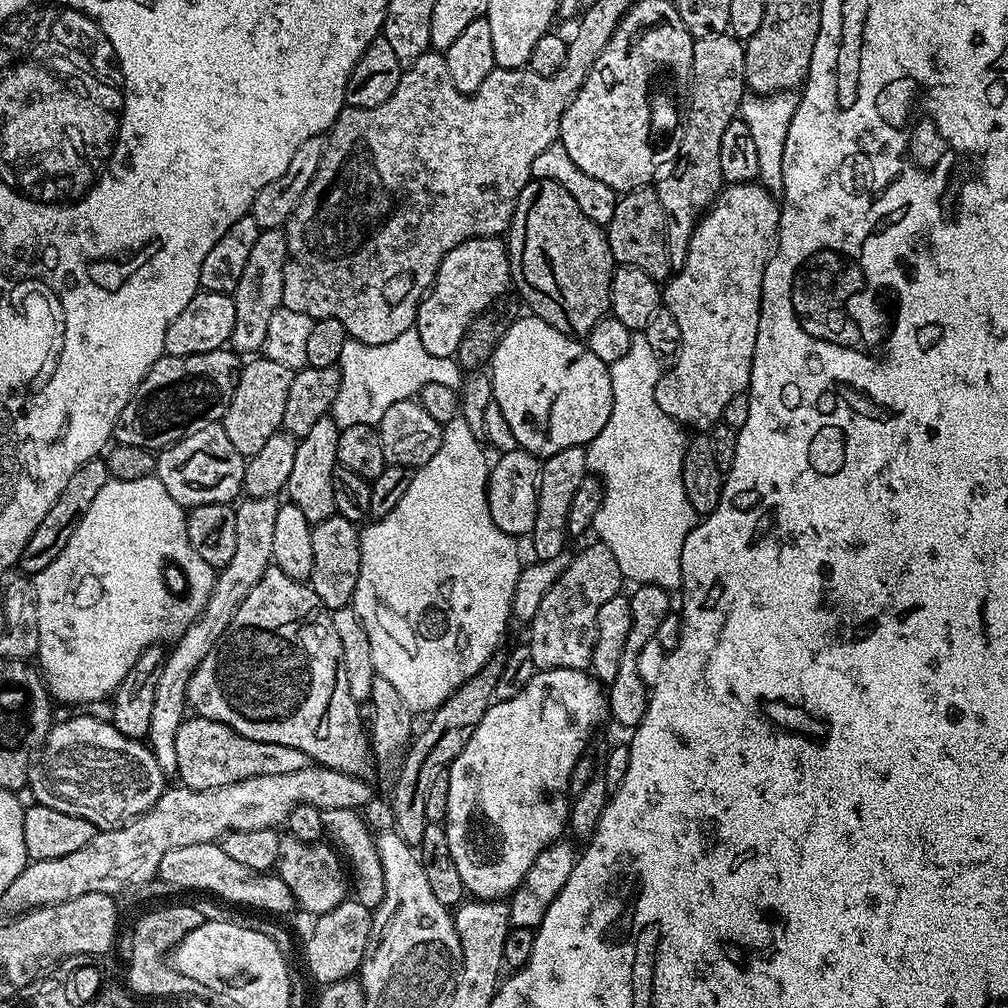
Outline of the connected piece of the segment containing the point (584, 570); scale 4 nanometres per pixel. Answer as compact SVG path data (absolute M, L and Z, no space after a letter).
M593 542L584 548L568 564L568 569L557 575L548 592L541 598L536 613L530 616L532 633L526 646L534 658L537 669L578 668L587 669L592 663L592 651L596 641L598 610L602 602L610 602L620 591L622 577L614 554L605 544Z

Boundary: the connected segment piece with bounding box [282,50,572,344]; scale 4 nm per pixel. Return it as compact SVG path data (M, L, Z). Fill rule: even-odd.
M429 50L423 52L420 57L414 63L407 65L400 73L400 81L398 86L394 90L394 94L390 94L390 98L386 98L386 102L382 102L378 106L373 108L350 108L345 106L338 114L338 118L333 122L330 131L326 136L326 143L324 144L324 153L320 159L320 165L318 170L314 174L314 178L310 182L310 186L306 186L306 190L300 196L299 202L296 203L296 209L293 210L291 216L288 217L286 225L286 235L288 237L288 259L284 266L284 285L282 286L282 294L284 295L283 307L290 310L298 310L302 314L311 316L313 321L326 318L338 319L342 322L342 326L345 327L347 335L353 340L358 340L366 344L386 344L391 340L397 340L404 331L411 329L413 324L408 321L410 314L386 314L386 310L396 304L398 300L402 300L402 296L406 292L410 292L412 288L412 282L426 282L430 278L430 283L435 284L437 275L440 271L440 263L445 260L446 257L451 256L453 252L457 251L467 240L472 240L475 236L496 236L499 234L507 233L511 222L512 215L516 212L516 202L520 199L522 190L533 179L532 175L532 163L534 158L538 158L538 154L542 154L542 150L546 150L551 144L557 143L560 138L560 120L564 117L564 112L572 105L572 97L568 95L561 95L556 93L551 88L551 84L554 84L553 77L551 76L539 76L534 74L530 70L513 70L510 68L501 68L499 66L492 69L492 73L486 78L486 82L482 82L482 86L477 92L471 93L471 95L459 92L454 85L452 85L452 79L448 73L448 61L439 51Z

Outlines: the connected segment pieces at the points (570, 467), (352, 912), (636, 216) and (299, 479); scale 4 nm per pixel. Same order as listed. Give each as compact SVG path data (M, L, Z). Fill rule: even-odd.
M584 448L558 450L558 454L547 457L540 466L538 502L536 503L536 517L530 533L532 548L536 551L537 561L555 561L555 556L564 548L564 543L570 540L568 534L568 515L570 502L574 502L574 493L584 476L589 475L588 454Z
M348 898L334 910L319 913L315 917L316 925L308 936L308 972L320 986L355 977L359 973L370 948L368 939L374 936L372 915L369 908L357 899Z
M651 187L623 193L616 201L614 218L606 225L606 231L612 258L617 265L642 270L657 282L669 279L674 265L668 254L668 218Z
M325 418L314 422L314 426L310 426L308 433L299 437L296 446L294 470L290 470L290 478L286 485L286 496L291 504L296 506L298 510L302 510L304 517L313 526L336 515L332 475L338 466L336 451L339 441L340 432L334 420Z

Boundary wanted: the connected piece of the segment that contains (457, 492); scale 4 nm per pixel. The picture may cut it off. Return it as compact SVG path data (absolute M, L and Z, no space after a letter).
M463 418L452 420L443 425L444 437L440 443L438 454L430 458L422 467L411 473L406 494L402 494L398 506L390 510L388 516L379 519L368 529L360 532L360 573L356 583L356 593L352 596L351 607L355 608L358 618L364 623L366 634L370 638L370 654L374 658L376 675L379 679L390 682L398 694L402 694L402 702L406 702L413 714L431 714L446 702L448 698L467 680L479 677L484 664L493 659L500 638L508 628L508 619L513 619L513 600L515 598L515 584L518 582L522 569L520 552L516 549L517 541L504 533L494 522L488 505L488 474L490 460L484 457L485 445L478 438L474 438L474 430Z

